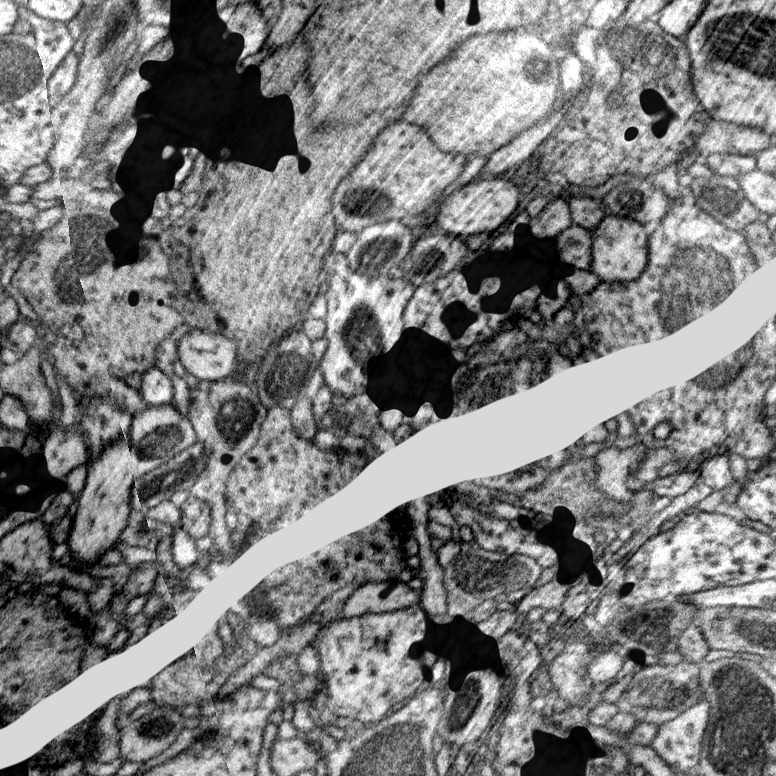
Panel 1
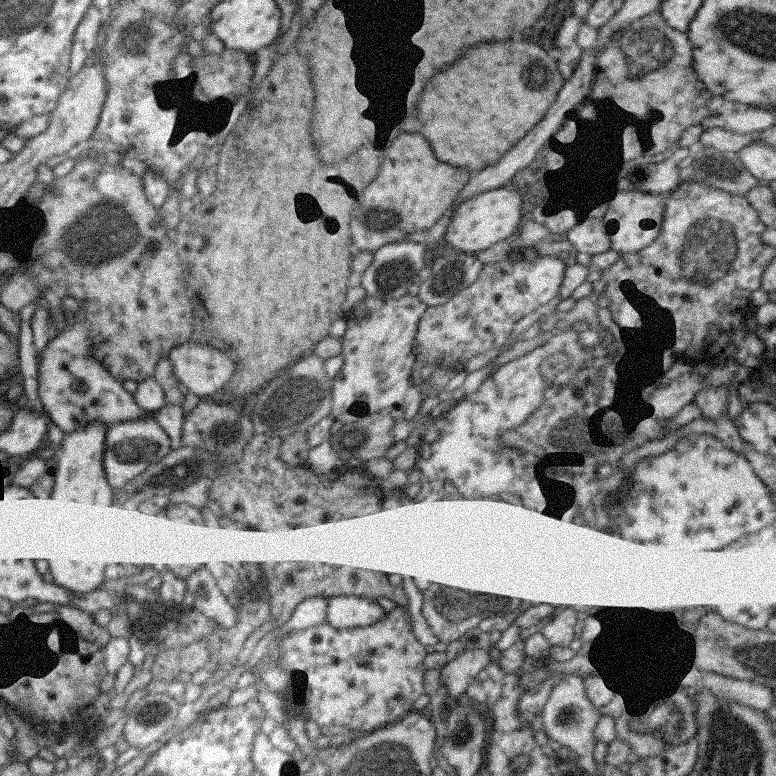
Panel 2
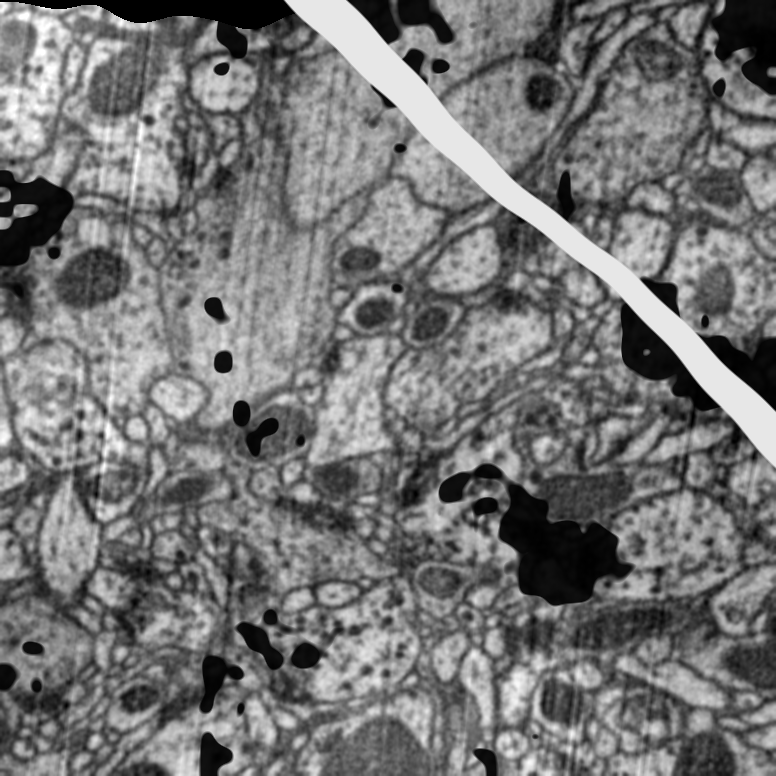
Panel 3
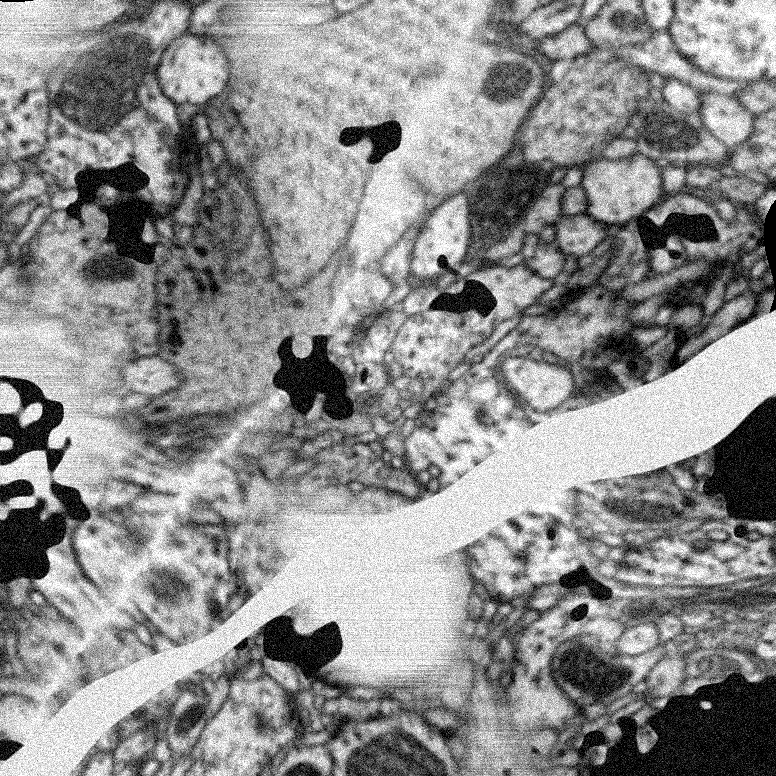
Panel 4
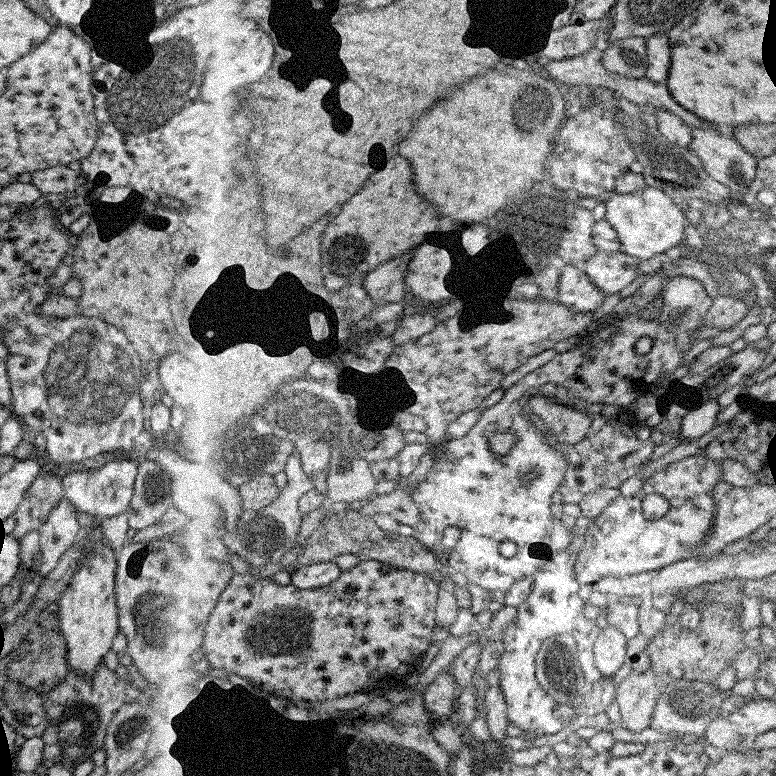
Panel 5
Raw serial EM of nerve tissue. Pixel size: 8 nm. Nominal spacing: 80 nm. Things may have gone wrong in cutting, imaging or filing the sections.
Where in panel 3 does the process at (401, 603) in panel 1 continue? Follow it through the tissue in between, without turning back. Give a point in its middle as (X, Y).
(333, 594)

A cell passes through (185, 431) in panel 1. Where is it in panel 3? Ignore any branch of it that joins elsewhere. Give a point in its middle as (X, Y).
(111, 489)

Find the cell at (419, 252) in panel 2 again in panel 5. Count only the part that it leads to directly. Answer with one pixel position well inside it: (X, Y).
(352, 304)

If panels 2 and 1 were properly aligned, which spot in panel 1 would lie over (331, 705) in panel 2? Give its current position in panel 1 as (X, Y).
(342, 692)

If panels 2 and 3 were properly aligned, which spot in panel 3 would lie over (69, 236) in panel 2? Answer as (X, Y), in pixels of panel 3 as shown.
(53, 284)

